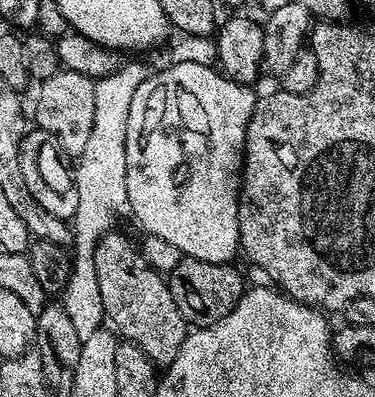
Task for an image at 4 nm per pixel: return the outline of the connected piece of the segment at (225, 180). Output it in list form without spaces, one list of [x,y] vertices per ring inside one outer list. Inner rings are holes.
[[[176,63],[167,65],[167,70],[151,73],[149,78],[136,88],[136,96],[132,96],[132,109],[128,111],[128,140],[126,141],[126,191],[128,192],[128,210],[143,226],[146,234],[160,236],[160,240],[168,240],[168,244],[176,244],[180,252],[187,258],[208,260],[209,262],[233,263],[234,253],[240,250],[238,241],[238,191],[242,181],[242,164],[246,148],[246,129],[248,120],[254,111],[256,94],[249,85],[233,82],[231,78],[219,72],[214,66],[194,63]]]

